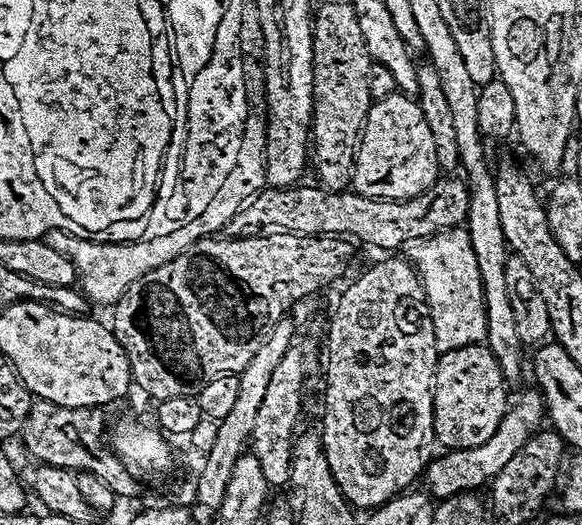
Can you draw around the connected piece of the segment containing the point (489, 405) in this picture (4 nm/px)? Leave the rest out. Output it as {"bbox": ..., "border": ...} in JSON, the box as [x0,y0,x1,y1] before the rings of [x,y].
{"bbox":[433,345,511,449],"border":[[[474,345],[444,352],[437,361],[437,373],[433,377],[433,433],[438,444],[445,449],[478,447],[483,445],[499,429],[511,397],[505,392],[507,380],[499,369],[499,361],[489,352],[488,346]]]}

